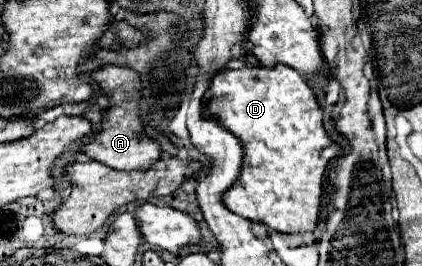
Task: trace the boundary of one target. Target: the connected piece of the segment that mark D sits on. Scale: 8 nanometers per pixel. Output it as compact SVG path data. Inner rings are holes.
M245 65L241 69L225 69L219 71L209 81L209 91L205 93L205 97L209 97L211 109L209 117L219 121L219 125L231 129L231 133L241 141L241 147L245 147L241 177L237 177L235 185L229 187L227 193L223 195L223 203L227 205L227 209L249 221L263 223L273 231L281 233L313 231L319 223L317 217L321 205L325 167L335 155L341 153L341 147L327 137L323 129L323 111L311 87L303 81L303 77L287 65L275 67Z

